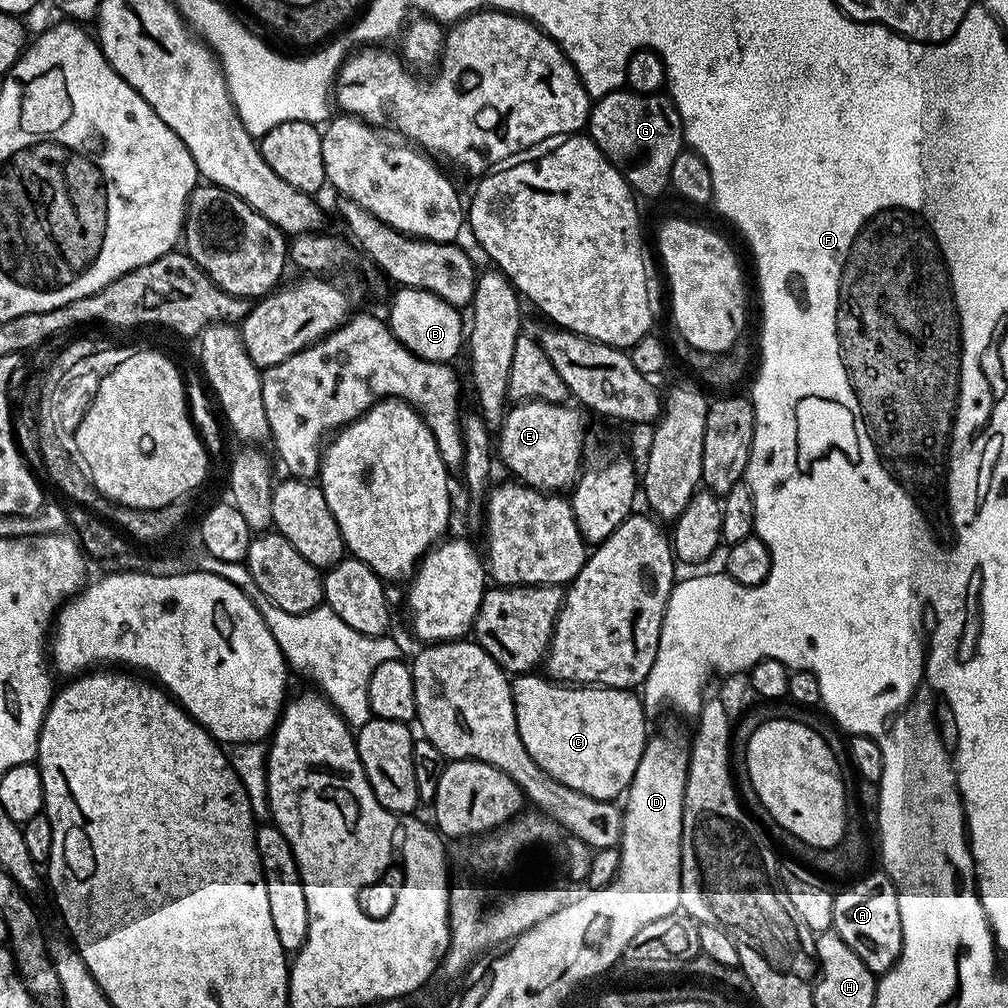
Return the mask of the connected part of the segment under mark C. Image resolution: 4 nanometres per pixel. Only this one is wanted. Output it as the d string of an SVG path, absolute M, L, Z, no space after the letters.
M520 674L512 680L512 701L518 722L518 734L530 758L538 762L546 775L570 786L570 790L599 800L615 801L616 796L623 797L632 784L634 770L638 770L644 746L650 739L649 717L646 715L643 699L635 691L626 688L565 686L543 675L536 675Z

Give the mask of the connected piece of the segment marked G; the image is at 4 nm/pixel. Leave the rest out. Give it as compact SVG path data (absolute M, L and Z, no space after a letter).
M617 90L599 97L591 105L587 135L600 148L601 154L610 161L617 170L624 175L624 180L633 193L644 196L660 196L670 188L670 169L674 166L674 158L685 147L684 124L680 121L680 115L676 105L664 94L644 96L640 92L631 90Z

